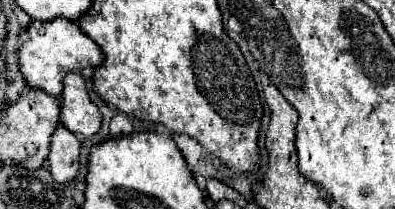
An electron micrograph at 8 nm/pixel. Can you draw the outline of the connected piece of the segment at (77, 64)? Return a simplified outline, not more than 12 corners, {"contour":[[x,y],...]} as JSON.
{"contour":[[65,18],[31,20],[17,50],[33,88],[59,96],[63,76],[97,66],[99,46]]}

